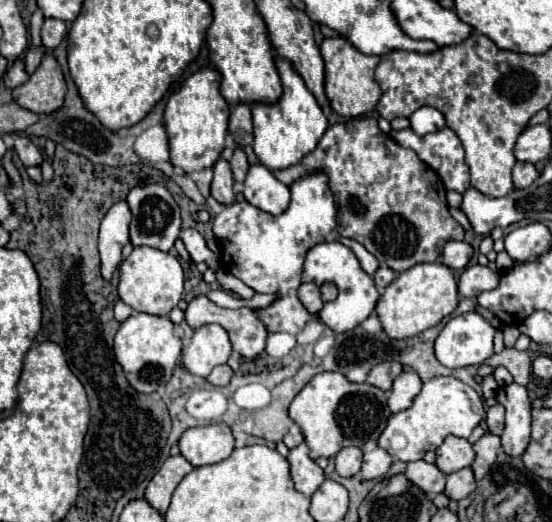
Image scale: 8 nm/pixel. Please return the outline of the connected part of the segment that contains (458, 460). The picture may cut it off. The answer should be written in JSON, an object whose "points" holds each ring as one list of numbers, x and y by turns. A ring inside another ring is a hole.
{"points":[[448,436,442,442,442,446,436,450,436,466,444,474,462,470,472,462,474,462,474,450,472,450,472,444,464,438]]}

